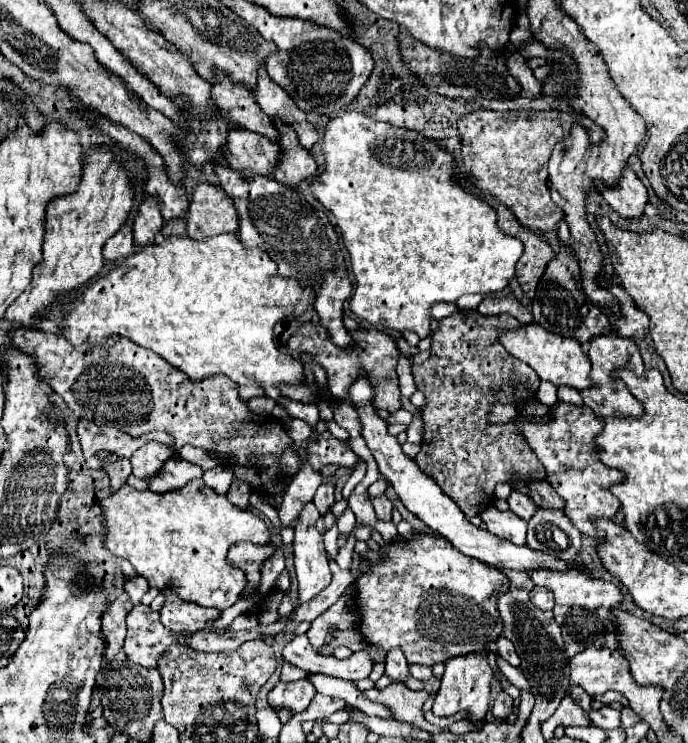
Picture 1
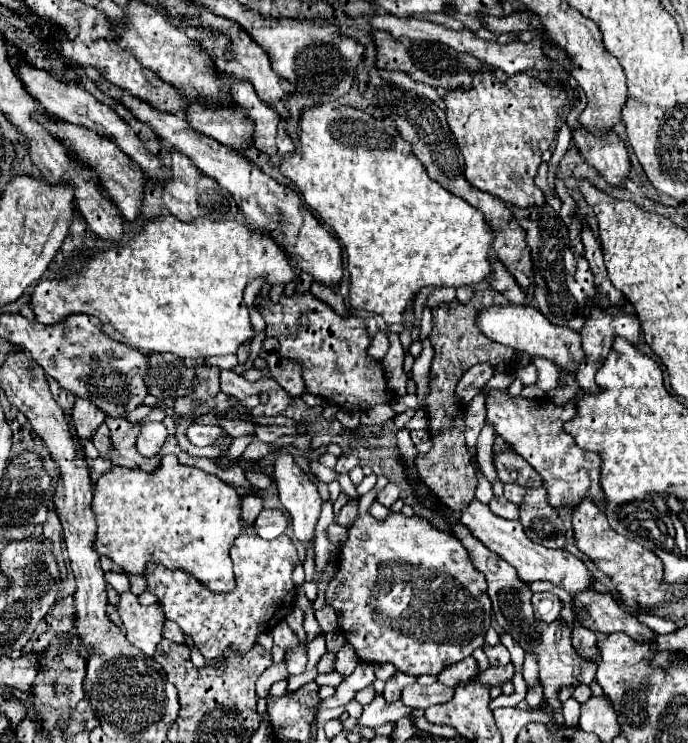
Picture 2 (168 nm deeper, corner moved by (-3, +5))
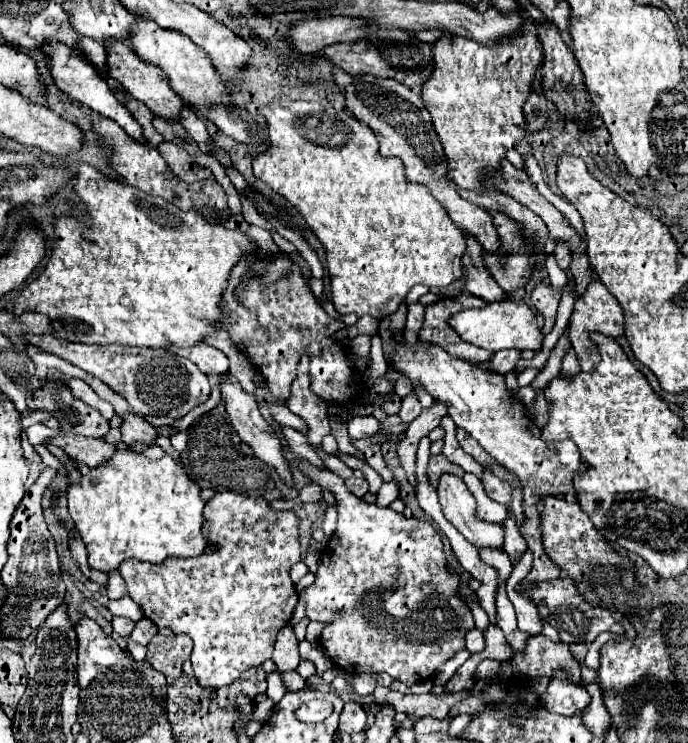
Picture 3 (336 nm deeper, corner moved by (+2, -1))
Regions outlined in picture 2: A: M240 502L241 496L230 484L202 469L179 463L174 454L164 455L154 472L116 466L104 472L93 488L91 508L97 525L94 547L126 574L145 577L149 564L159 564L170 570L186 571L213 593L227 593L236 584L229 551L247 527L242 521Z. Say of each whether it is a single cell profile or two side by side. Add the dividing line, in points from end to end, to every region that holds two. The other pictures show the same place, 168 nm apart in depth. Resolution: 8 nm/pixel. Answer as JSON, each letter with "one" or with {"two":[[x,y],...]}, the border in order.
{"A":"one"}

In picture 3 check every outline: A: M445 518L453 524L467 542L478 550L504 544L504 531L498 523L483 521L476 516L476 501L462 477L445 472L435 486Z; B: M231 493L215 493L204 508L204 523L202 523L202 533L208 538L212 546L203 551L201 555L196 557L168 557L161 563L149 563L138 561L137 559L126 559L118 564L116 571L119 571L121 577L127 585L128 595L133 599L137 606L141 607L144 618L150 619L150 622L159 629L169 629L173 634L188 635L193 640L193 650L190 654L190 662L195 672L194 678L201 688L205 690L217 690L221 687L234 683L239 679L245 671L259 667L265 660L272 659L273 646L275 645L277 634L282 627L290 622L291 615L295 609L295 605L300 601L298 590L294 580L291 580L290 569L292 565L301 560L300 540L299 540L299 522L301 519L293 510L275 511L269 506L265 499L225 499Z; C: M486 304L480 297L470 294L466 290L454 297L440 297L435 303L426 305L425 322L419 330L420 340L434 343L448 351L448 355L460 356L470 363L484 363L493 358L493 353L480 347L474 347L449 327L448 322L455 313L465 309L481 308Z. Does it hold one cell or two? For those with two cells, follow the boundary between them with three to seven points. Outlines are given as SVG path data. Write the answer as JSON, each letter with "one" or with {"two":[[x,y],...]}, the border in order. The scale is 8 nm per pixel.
{"A":"one","B":"one","C":"one"}

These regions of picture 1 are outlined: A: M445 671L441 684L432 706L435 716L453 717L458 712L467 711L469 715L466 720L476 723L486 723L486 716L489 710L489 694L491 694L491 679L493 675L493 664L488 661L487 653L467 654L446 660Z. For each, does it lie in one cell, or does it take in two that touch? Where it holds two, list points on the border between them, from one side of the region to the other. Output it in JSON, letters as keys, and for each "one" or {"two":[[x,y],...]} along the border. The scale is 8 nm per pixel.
{"A":"one"}

